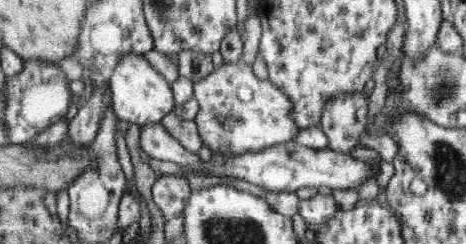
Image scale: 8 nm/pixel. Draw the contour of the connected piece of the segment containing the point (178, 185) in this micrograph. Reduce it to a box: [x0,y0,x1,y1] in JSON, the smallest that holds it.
[152,175,193,221]

